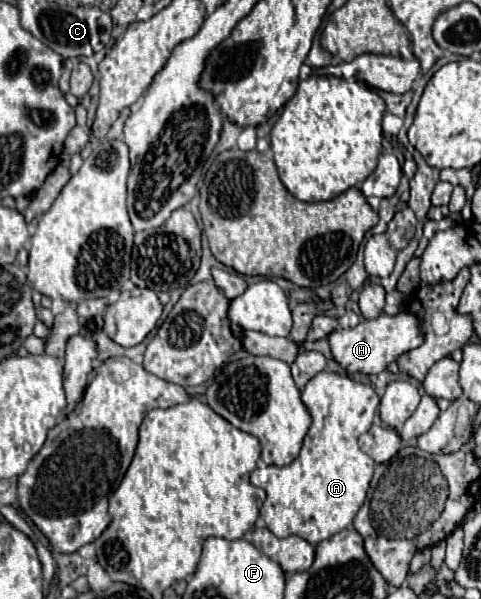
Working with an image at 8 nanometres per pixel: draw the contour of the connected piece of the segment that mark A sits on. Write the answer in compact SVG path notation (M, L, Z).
M321 371L301 391L301 401L311 413L313 423L299 457L287 467L257 467L250 481L267 493L261 517L273 535L299 535L311 545L317 545L349 527L365 503L375 461L359 449L357 439L369 431L379 407L379 397L371 385L357 383L333 371Z

